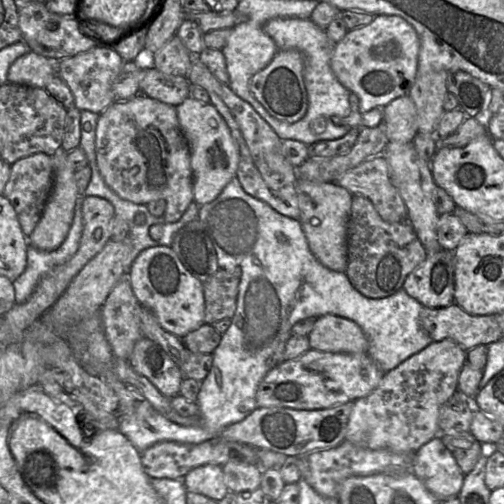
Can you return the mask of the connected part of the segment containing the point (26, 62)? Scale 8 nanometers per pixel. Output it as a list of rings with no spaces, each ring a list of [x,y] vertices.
[[[30,51],[11,64],[7,81],[19,85],[45,88],[56,74],[57,68],[54,61]]]

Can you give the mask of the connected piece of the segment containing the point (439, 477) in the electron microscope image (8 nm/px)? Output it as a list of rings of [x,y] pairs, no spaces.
[[[438,435],[413,454],[412,473],[440,500],[458,496],[465,476]]]

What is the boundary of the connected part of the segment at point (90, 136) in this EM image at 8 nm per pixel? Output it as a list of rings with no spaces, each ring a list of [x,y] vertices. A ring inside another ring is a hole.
[[[82,110],[80,115],[79,146],[84,150],[88,166],[92,169],[84,194],[108,200],[115,209],[115,216],[128,223],[131,251],[125,259],[125,273],[128,275],[140,252],[154,246],[171,246],[175,234],[196,218],[213,243],[219,268],[228,272],[241,271],[235,314],[212,353],[213,365],[201,382],[196,401],[200,408],[201,426],[181,426],[157,412],[146,399],[138,401],[133,397],[126,384],[115,374],[114,355],[106,340],[99,312],[68,328],[85,333],[87,348],[82,355],[82,366],[90,374],[101,377],[117,395],[118,430],[138,451],[142,453],[163,441],[199,444],[219,436],[227,426],[244,420],[258,407],[256,394],[263,378],[284,361],[291,329],[300,320],[331,314],[355,322],[368,340],[367,353],[384,373],[433,342],[420,325],[419,315],[423,306],[417,300],[402,288],[386,298],[370,299],[363,296],[352,286],[345,272],[332,271],[316,259],[299,220],[278,213],[267,203],[246,193],[236,176],[212,202],[202,206],[192,202],[181,218],[172,223],[166,222],[163,216],[153,216],[144,204],[119,197],[105,183],[96,162],[95,140],[99,115],[89,110]],[[137,213],[144,214],[143,224],[134,222]],[[153,225],[163,226],[163,235],[159,240],[150,236],[150,227]]]

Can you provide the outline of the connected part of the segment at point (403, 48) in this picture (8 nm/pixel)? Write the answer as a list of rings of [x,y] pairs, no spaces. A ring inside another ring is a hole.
[[[376,15],[370,24],[349,30],[344,36],[344,38],[334,45],[330,59],[330,66],[338,81],[351,93],[357,95],[360,102],[360,110],[362,112],[367,112],[374,108],[384,108],[394,99],[404,95],[408,95],[418,72],[419,48],[420,48],[420,40],[418,34],[410,23],[408,23],[402,17],[397,15]]]

